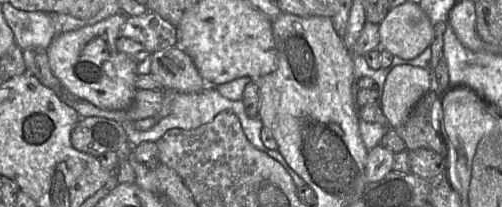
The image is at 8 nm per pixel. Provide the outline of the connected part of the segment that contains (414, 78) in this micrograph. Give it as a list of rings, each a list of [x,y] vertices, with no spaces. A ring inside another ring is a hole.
[[[408,64],[398,65],[390,70],[381,98],[381,109],[388,129],[401,126],[418,100],[432,90],[429,72],[429,69]]]

